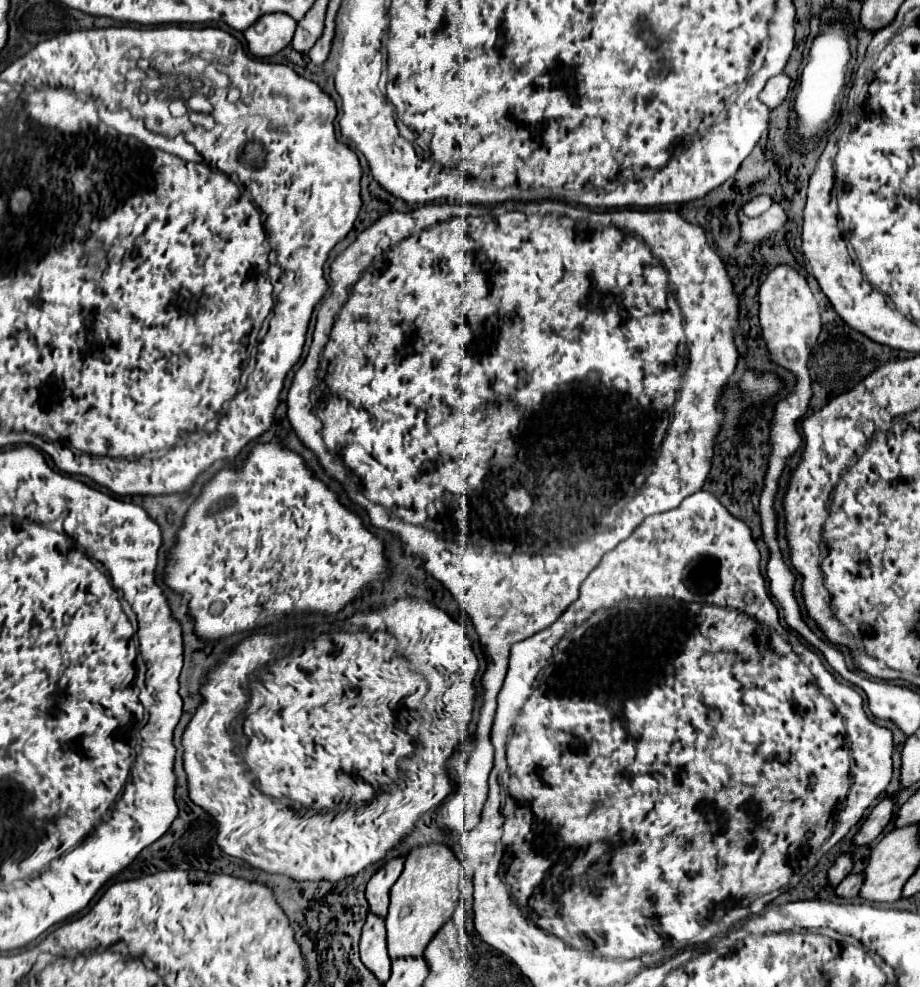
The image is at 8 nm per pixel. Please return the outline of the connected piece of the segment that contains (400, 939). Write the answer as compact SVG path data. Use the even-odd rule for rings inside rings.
M432 842L426 846L418 846L408 854L404 870L390 890L386 930L388 930L388 954L392 958L422 956L432 936L452 918L456 906L460 904L458 874L460 874L460 862L456 854L444 844ZM402 906L410 906L412 912L408 916L400 916Z

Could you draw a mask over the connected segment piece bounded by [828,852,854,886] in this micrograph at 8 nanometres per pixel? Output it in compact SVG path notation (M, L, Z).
M852 852L840 854L840 856L836 858L836 862L834 862L834 866L828 870L828 880L830 880L830 884L836 886L836 884L852 870L852 866L854 866L854 862L852 862Z

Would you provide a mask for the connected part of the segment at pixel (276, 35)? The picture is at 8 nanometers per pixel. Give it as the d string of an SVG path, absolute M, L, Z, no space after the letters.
M276 12L270 16L262 16L262 20L258 20L258 24L252 24L244 32L244 38L248 42L248 50L254 56L264 58L264 56L272 56L272 54L280 52L284 46L288 46L292 42L294 28L296 28L296 22L290 20L290 16Z

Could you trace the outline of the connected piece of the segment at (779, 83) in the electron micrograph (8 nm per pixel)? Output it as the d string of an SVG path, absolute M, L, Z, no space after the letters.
M780 72L778 76L772 76L772 78L766 82L764 90L760 92L760 100L762 100L768 108L774 110L776 106L780 106L780 104L786 100L788 90L790 90L790 84L792 84L792 78L790 78L786 72Z

